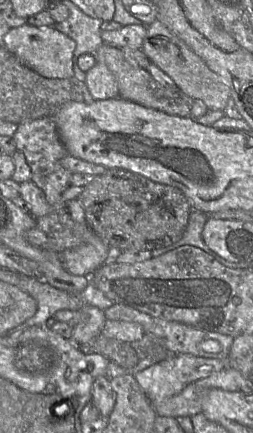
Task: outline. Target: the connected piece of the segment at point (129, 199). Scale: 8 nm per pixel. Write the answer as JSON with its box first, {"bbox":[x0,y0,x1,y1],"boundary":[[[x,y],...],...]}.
{"bbox":[78,168,193,251],"boundary":[[[110,168],[95,176],[84,187],[78,200],[84,208],[89,227],[109,246],[115,246],[122,251],[151,251],[174,244],[182,238],[193,210],[189,199],[177,187],[152,181],[121,168]]]}

